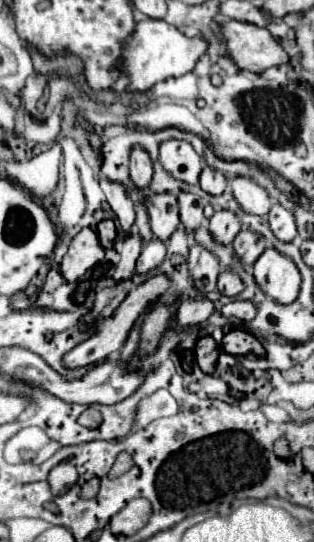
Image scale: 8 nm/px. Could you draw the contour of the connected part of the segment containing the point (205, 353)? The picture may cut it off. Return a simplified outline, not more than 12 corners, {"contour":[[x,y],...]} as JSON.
{"contour":[[212,336],[196,340],[196,364],[214,372],[220,344]]}

